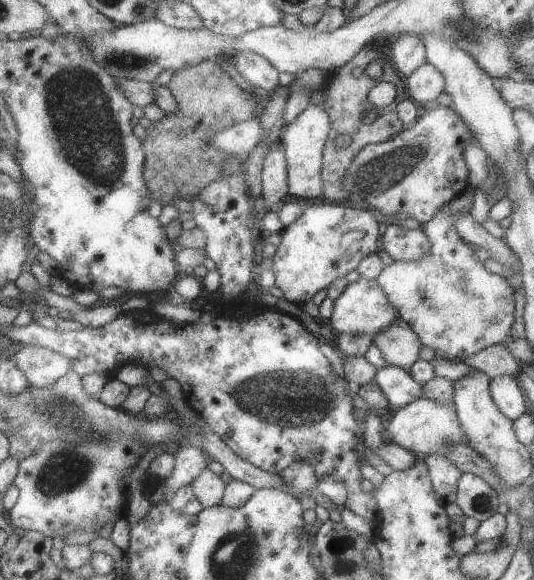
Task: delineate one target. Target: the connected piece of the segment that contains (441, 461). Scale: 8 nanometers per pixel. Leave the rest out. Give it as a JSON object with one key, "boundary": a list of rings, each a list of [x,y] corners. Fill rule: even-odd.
{"boundary":[[[437,454],[425,459],[440,502],[445,507],[456,504],[459,501],[459,484],[465,474],[447,456]]]}

